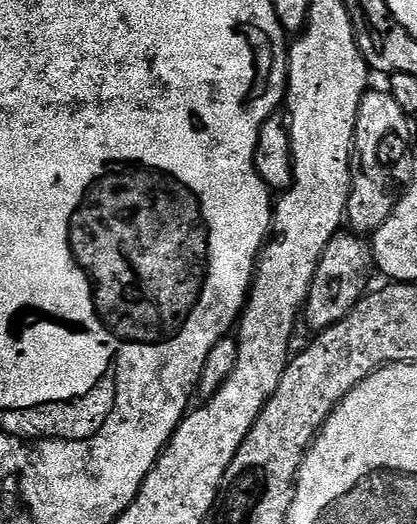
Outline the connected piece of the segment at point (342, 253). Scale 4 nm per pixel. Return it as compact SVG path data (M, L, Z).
M342 230L330 239L328 246L324 246L324 254L312 278L310 296L304 305L304 324L314 328L315 333L336 326L336 322L343 320L371 287L370 272L375 271L374 253L371 245L362 240L365 239L361 235Z

